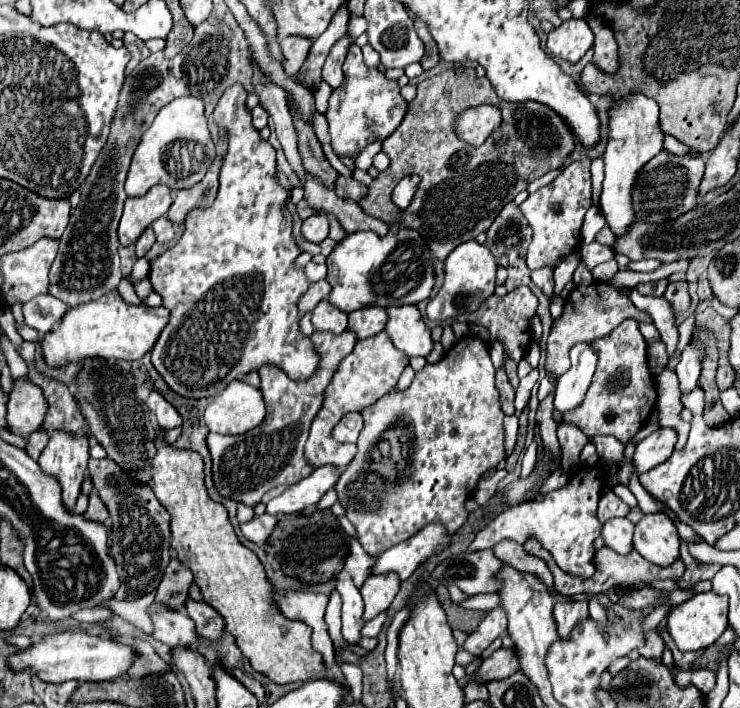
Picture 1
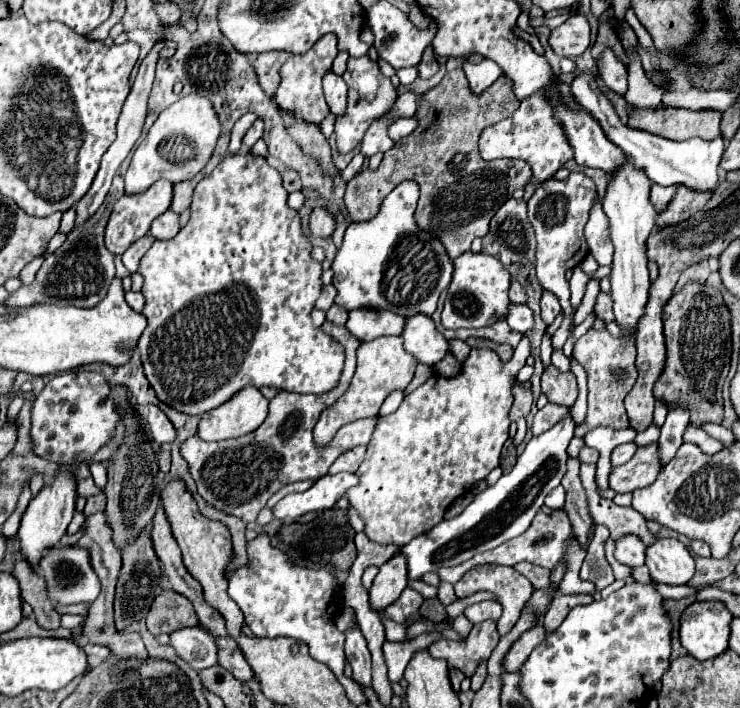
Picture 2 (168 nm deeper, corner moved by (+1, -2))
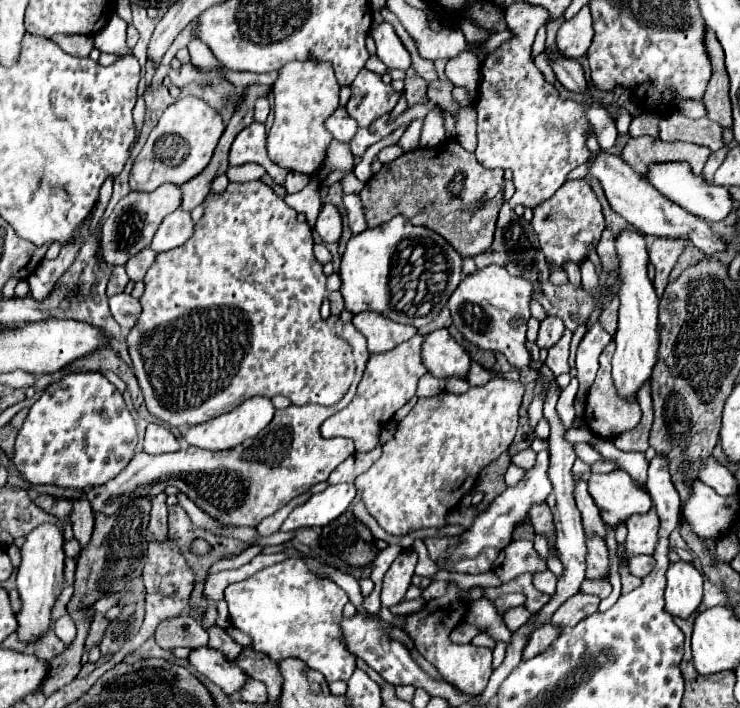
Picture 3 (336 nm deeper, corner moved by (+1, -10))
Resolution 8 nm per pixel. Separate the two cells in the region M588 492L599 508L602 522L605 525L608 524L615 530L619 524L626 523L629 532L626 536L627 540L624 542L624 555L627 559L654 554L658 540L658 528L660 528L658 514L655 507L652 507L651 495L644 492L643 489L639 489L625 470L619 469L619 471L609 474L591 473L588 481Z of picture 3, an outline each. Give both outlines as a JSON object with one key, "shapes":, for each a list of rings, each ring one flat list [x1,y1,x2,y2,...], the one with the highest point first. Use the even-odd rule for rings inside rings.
{"shapes":[[[625,470,594,474,588,481,589,495,599,508,602,522,615,530,634,515,651,511,651,495,639,489]],[[651,507,651,511,644,515,632,516,626,525,629,532,624,542,625,557,633,559,634,556,654,554,658,528,660,528,660,520,655,507]]]}

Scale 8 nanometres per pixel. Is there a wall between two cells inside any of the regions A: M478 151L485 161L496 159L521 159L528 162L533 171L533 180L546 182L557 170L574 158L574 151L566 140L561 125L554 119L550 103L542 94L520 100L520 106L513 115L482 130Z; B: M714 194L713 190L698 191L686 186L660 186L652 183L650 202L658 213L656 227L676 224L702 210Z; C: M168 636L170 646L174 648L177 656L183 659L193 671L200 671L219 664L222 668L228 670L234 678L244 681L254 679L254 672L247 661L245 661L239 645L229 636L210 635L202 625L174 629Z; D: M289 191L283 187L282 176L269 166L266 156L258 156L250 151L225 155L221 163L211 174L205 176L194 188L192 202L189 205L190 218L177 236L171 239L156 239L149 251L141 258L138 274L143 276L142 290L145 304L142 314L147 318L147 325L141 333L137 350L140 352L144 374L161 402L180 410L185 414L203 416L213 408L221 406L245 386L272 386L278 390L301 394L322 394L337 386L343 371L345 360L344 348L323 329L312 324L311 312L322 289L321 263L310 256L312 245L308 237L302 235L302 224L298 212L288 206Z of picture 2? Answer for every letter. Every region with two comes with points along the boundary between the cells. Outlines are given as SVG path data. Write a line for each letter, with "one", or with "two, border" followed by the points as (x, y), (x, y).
A: one
B: two, border (680, 187), (664, 210), (658, 213)
C: two, border (213, 635), (216, 649), (218, 663)
D: one

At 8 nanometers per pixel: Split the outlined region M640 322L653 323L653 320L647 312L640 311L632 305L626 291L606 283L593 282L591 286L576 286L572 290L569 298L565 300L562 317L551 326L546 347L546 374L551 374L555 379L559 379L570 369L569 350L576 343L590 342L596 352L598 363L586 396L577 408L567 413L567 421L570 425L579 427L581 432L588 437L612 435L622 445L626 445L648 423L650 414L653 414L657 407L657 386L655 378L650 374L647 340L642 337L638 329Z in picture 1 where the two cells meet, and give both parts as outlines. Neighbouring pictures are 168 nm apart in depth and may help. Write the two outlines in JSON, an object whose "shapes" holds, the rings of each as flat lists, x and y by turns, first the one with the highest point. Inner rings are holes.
{"shapes":[[[593,282,591,286,576,286,569,298,565,300,562,317,551,326,546,347,546,374,551,374,555,379,559,379,571,367,569,350,574,344,604,338,611,334,621,322,629,319,634,319,638,323,653,323,647,312,640,311,632,305,632,301,628,299,624,290,599,282]],[[634,319,624,320,611,334,591,341,598,363,583,402,567,413,570,425,577,426,588,437,612,435,626,445,639,432,657,407,657,386,650,374,647,340,642,337]]]}

